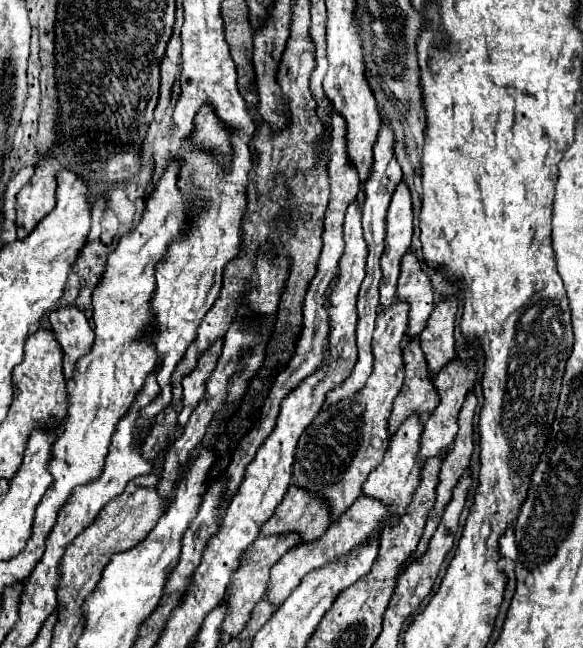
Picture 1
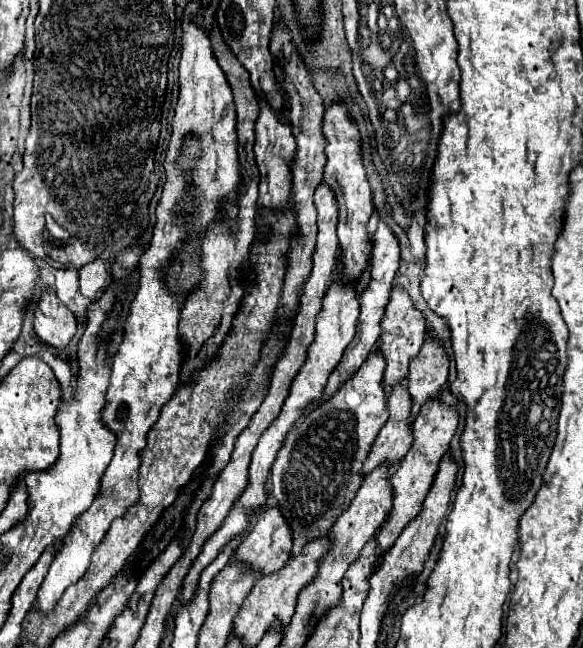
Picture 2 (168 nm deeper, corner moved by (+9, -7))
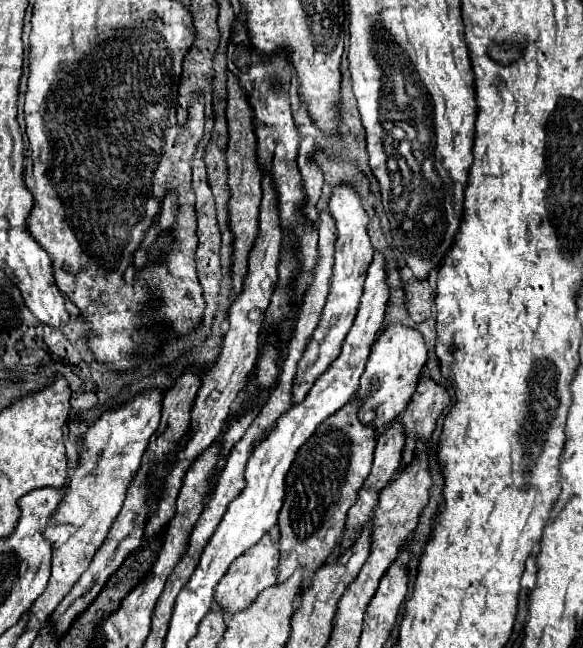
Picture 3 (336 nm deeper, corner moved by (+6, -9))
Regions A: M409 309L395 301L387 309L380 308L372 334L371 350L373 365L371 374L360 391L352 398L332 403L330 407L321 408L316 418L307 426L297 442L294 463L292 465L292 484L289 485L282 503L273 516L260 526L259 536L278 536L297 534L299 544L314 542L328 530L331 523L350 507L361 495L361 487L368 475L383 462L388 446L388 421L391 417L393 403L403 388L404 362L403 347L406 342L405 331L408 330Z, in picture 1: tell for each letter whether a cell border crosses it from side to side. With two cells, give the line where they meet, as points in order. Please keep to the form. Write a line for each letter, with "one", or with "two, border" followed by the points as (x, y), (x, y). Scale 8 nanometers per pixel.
A: two, border (292, 484), (321, 497), (327, 503), (331, 522)

